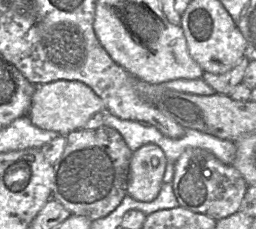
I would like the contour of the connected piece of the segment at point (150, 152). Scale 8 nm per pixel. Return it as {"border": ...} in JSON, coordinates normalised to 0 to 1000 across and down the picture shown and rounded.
{"border":[[[570,629],[520,664],[500,847],[551,882],[590,882],[609,869],[637,803],[648,721],[645,668],[609,629]]]}

